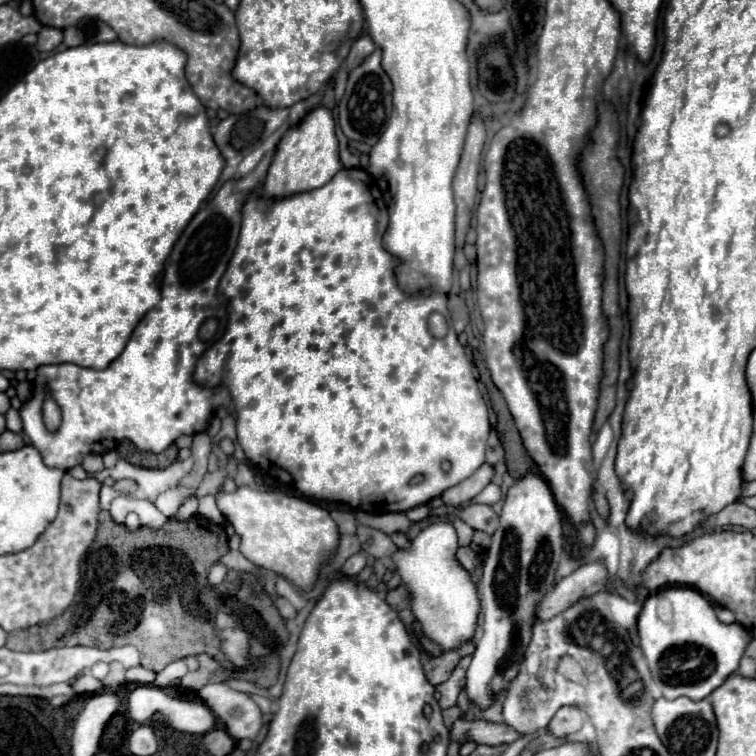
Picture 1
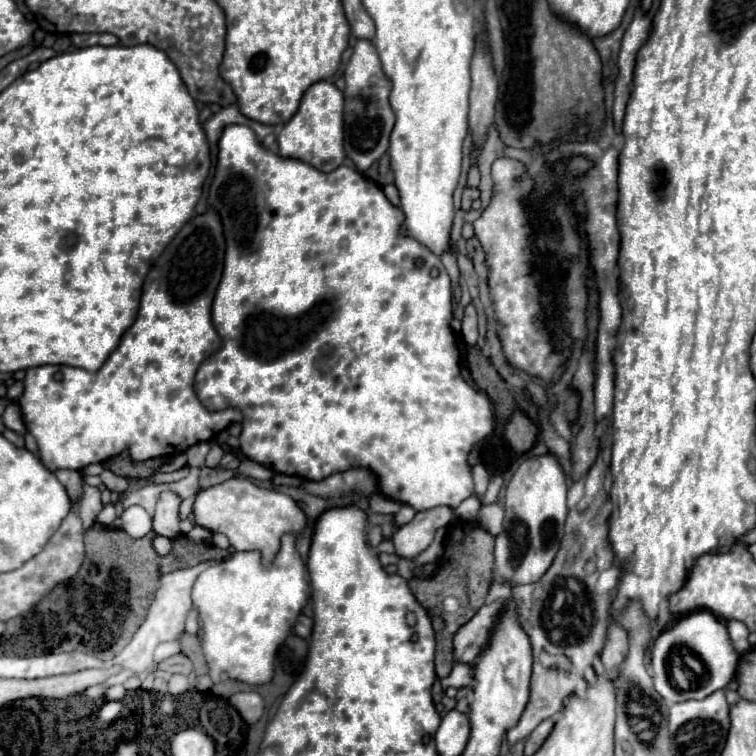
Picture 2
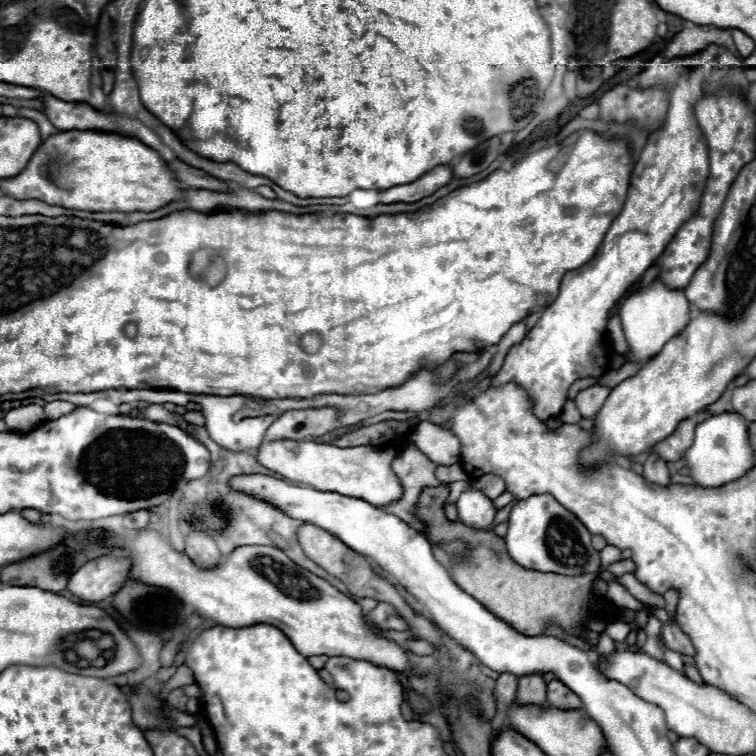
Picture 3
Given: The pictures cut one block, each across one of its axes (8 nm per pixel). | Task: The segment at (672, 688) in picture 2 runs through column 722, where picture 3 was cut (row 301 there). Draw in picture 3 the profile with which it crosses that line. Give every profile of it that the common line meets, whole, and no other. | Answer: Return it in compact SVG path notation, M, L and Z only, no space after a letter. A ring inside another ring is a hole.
M654 280L650 288L632 292L622 300L620 320L622 320L622 328L624 328L628 346L632 350L632 354L626 358L626 362L644 362L644 360L650 360L652 356L656 356L660 352L660 348L672 336L676 336L684 330L684 326L690 320L690 308L688 308L684 290L668 290L660 280Z

